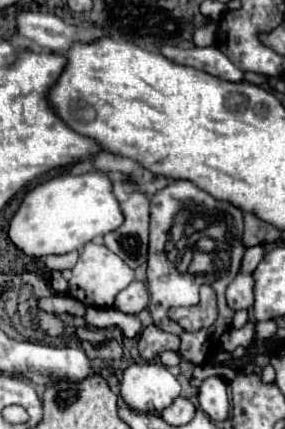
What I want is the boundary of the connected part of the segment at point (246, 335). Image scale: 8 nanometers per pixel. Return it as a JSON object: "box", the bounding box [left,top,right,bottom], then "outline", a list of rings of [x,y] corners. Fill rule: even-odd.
{"box":[221,322,255,352],"outline":[[[247,322],[241,330],[231,328],[227,334],[229,334],[227,336],[227,344],[225,344],[225,336],[221,336],[221,346],[227,352],[233,352],[237,346],[245,346],[247,348],[255,338],[255,322]]]}

